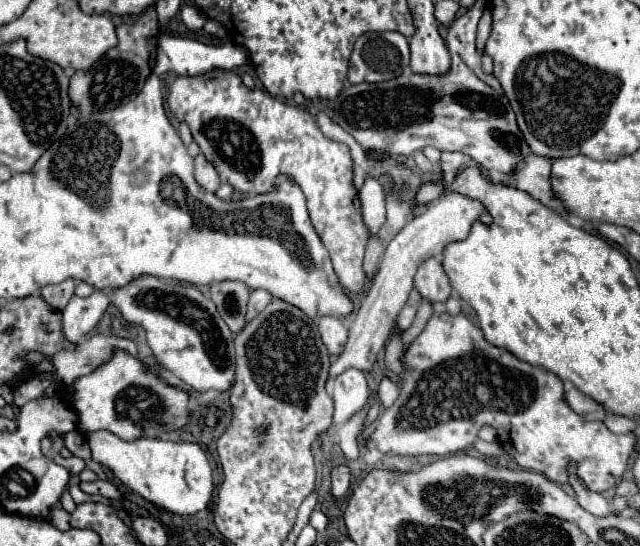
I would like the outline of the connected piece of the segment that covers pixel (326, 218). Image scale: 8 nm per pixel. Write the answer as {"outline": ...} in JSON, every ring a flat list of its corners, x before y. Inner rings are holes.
{"outline":[[212,70,202,76,178,76,168,90,168,108,180,122,186,122,192,130,194,140,200,146,200,152,206,160,218,170,220,182,230,184,234,190,244,194,266,194,274,190,276,176,292,176,292,180,302,188,308,204,308,214,312,226,326,250,330,252,330,260,340,284,348,292,360,292,366,276,362,270,364,248,370,238,370,232,362,220,358,190,352,184,352,158,346,144,328,140,316,126,314,116,306,108,298,108,284,100,270,96,260,88,246,88,240,76,232,70]]}

